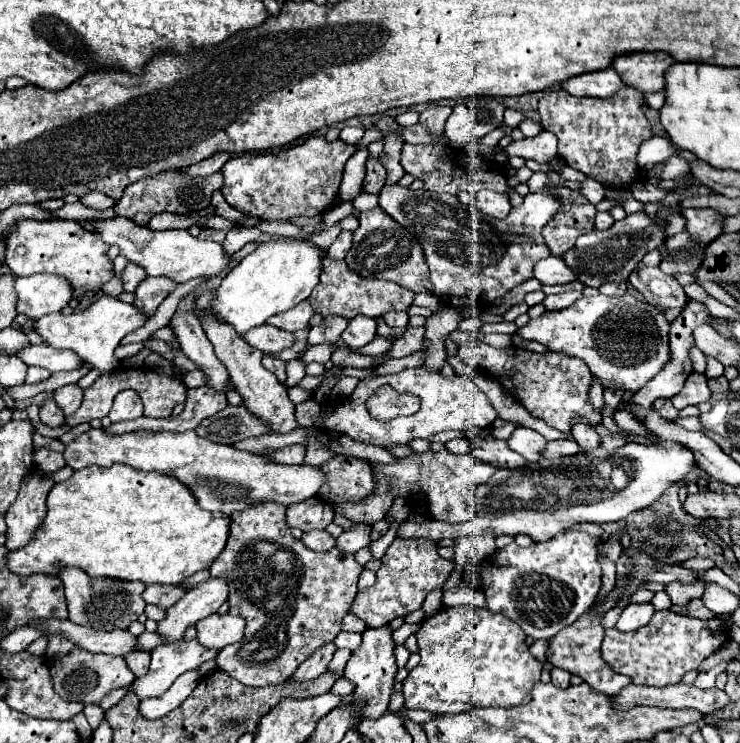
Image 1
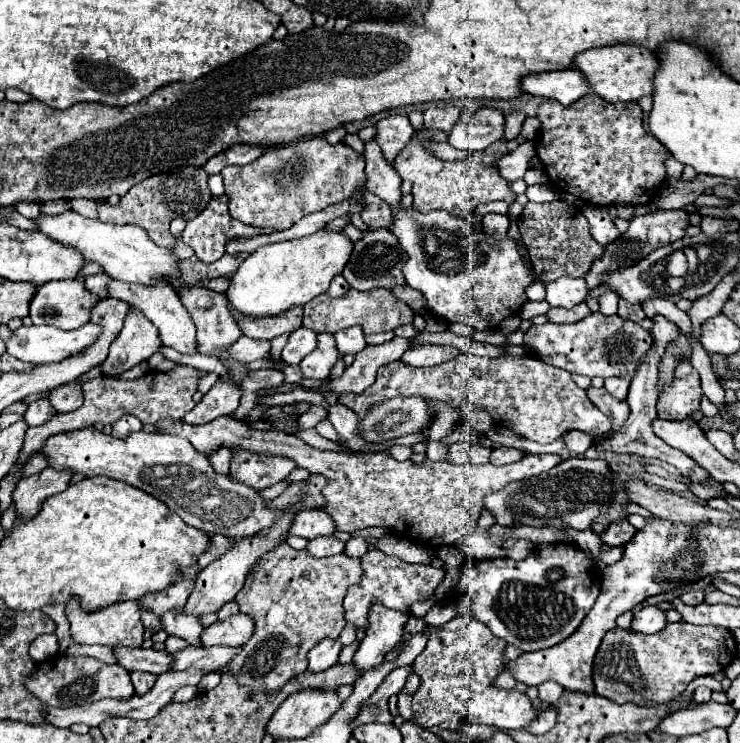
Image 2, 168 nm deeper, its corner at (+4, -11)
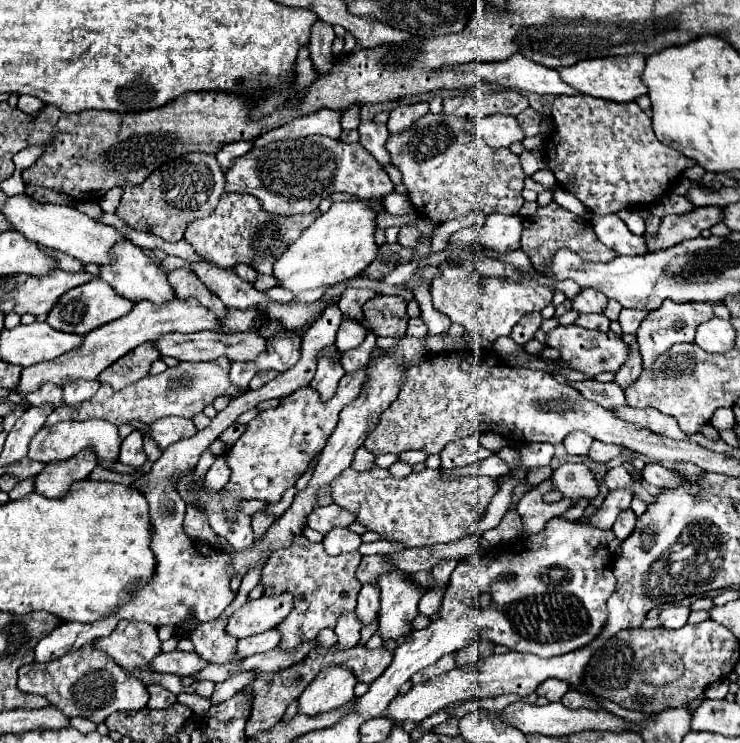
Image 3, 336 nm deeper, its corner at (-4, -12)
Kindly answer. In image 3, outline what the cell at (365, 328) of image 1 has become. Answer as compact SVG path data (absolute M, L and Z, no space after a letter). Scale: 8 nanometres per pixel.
M343 318L341 326L337 330L337 342L335 342L335 346L341 352L347 352L351 348L357 348L365 340L365 334L367 334L367 330L357 320Z

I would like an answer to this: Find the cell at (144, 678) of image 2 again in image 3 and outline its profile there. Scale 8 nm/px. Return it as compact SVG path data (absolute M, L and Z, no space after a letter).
M161 684L149 686L149 694L151 694L149 704L147 704L149 708L169 708L171 704L177 702L177 696L173 692L165 690Z

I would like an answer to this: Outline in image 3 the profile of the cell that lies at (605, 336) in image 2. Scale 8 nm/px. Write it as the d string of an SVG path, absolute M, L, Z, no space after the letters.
M557 326L555 330L547 332L547 344L551 348L557 348L561 352L561 360L569 362L573 370L579 370L587 376L597 376L599 372L617 372L623 366L623 360L627 358L627 344L621 340L621 336L615 336L613 332L591 332L581 326Z

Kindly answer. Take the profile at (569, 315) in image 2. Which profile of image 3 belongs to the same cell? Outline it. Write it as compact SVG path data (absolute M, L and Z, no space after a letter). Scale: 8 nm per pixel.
M581 314L575 322L577 326L589 328L589 330L601 330L601 332L609 332L609 318L605 314Z

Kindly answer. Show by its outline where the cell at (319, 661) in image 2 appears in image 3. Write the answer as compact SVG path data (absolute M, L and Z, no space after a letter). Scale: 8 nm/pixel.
M355 610L345 612L339 616L339 622L335 626L335 634L339 638L339 646L341 648L353 648L359 642L359 630L361 630L361 622L355 616Z

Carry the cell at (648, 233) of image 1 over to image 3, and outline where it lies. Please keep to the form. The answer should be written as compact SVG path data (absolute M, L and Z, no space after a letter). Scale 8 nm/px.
M703 206L703 208L695 208L687 214L665 216L661 220L657 236L647 238L649 252L675 246L675 244L689 240L689 238L697 238L697 236L701 236L703 230L709 230L711 226L715 226L721 220L723 220L721 206Z

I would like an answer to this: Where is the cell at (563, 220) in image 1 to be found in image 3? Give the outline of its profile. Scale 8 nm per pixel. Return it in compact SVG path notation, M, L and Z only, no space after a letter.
M551 202L545 208L537 208L537 212L533 216L523 220L523 226L525 226L525 230L523 230L523 238L521 238L521 250L529 256L531 264L537 268L543 268L545 256L551 256L551 252L557 252L563 246L571 248L573 252L583 256L583 260L591 260L591 262L611 262L617 256L611 248L603 246L597 240L591 224L587 220L561 208L557 202Z

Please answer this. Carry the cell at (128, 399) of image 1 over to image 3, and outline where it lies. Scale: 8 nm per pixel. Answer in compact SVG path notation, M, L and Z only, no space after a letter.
M131 432L123 444L121 444L121 454L119 454L119 462L129 464L133 468L143 466L147 460L145 452L143 452L143 436L139 436L139 432Z

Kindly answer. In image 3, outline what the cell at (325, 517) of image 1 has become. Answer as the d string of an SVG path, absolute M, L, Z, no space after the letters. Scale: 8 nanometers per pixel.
M331 504L331 506L315 508L311 512L311 516L307 518L307 526L313 528L313 530L317 530L317 532L321 532L321 534L327 534L331 528L337 528L337 526L347 528L355 520L357 518L355 518L353 512L343 510L337 504Z

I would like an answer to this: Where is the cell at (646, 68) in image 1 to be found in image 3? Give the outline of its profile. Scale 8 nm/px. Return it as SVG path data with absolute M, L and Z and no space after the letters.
M631 54L631 56L609 56L609 58L595 58L595 60L581 60L573 66L559 68L559 76L565 84L575 88L581 94L595 96L595 98L607 98L613 102L633 102L637 96L645 94L647 88L641 82L641 74L645 68L645 56Z

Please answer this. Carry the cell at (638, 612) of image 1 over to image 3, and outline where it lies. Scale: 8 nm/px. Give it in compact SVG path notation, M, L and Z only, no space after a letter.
M667 605L663 608L663 612L659 614L661 622L665 628L681 628L687 624L689 618L689 608L679 605Z

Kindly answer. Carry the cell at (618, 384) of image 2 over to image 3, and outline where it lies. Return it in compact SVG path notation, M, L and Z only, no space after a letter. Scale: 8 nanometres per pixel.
M631 344L625 364L623 364L623 366L619 368L619 372L615 374L615 382L617 382L621 388L627 388L633 380L639 378L639 372L641 372L641 370L643 370L643 360L641 360L639 346L637 346L637 344Z

